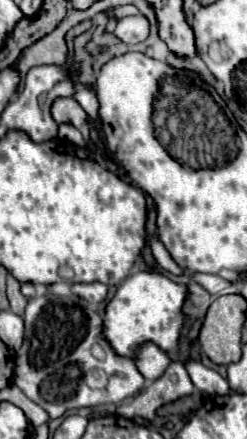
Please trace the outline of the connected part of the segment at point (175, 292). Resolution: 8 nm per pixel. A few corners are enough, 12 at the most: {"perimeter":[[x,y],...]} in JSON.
{"perimeter":[[128,276],[104,312],[106,338],[132,358],[142,342],[178,346],[186,288]]}

